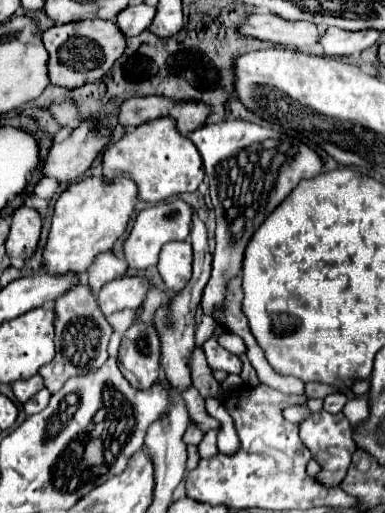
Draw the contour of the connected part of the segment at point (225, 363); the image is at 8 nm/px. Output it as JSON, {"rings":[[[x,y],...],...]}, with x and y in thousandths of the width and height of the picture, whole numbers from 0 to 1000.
{"rings":[[[564,630],[564,641],[558,641],[558,653],[527,673],[527,684],[538,692],[538,708],[548,719],[574,719],[574,723],[590,723],[590,727],[626,727],[626,704],[616,692],[600,692],[590,680],[579,680],[569,669],[564,669],[564,653],[579,649],[579,637],[569,637]]]}

